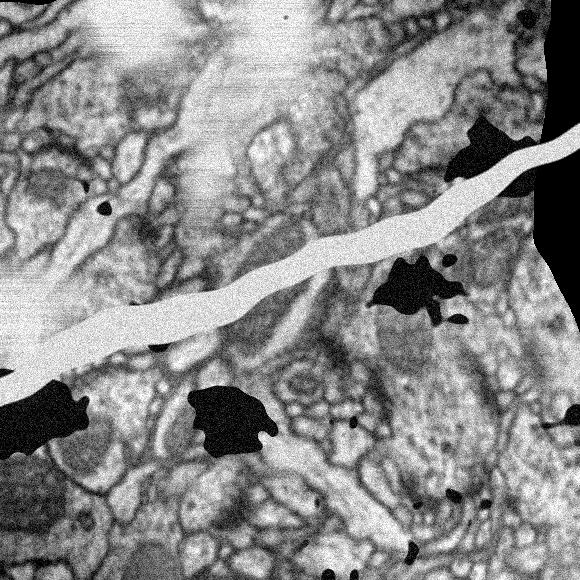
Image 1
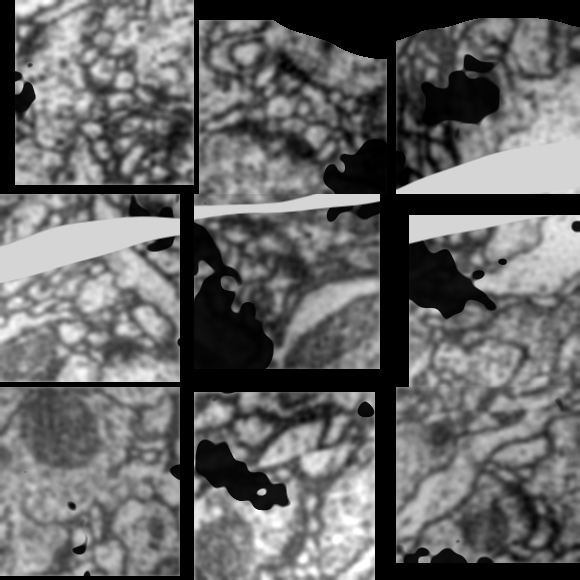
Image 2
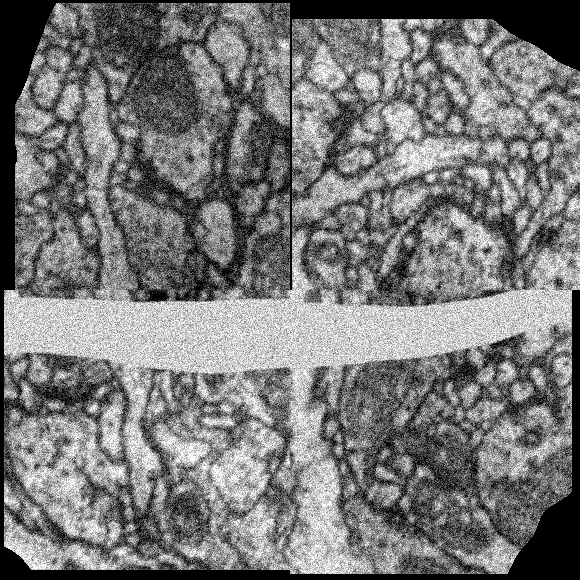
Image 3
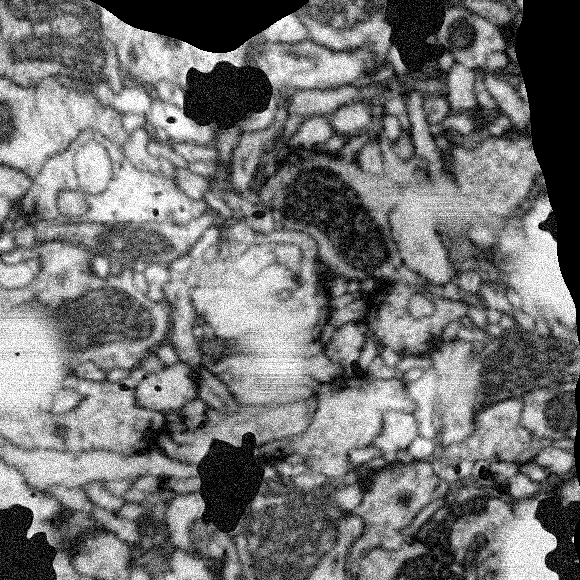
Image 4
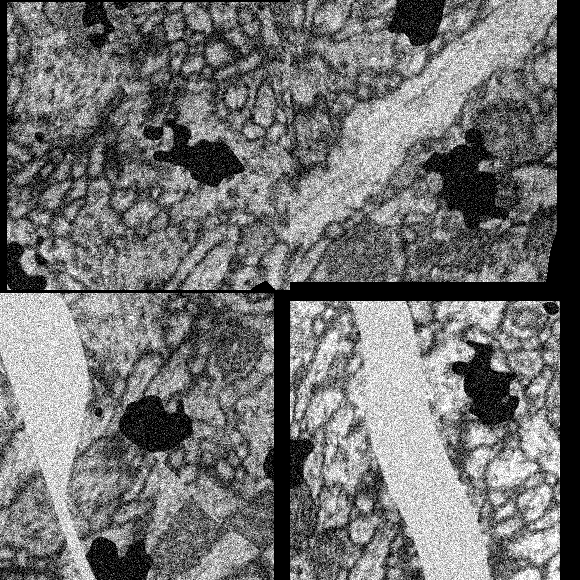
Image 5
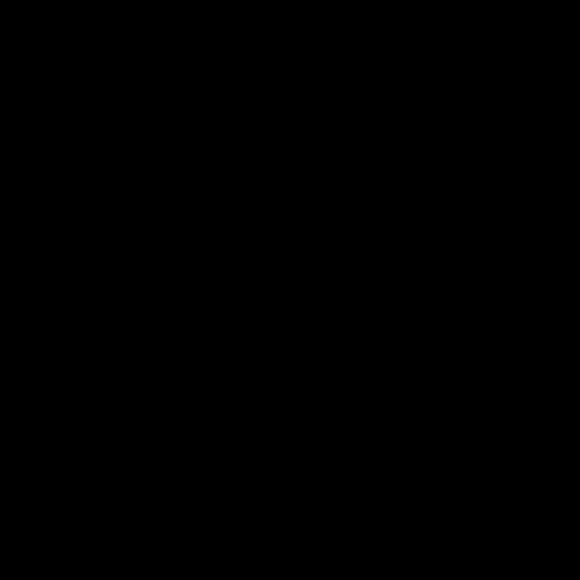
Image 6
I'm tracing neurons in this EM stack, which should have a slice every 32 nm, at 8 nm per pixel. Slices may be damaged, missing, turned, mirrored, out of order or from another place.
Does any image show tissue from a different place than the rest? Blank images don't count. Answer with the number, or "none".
4

